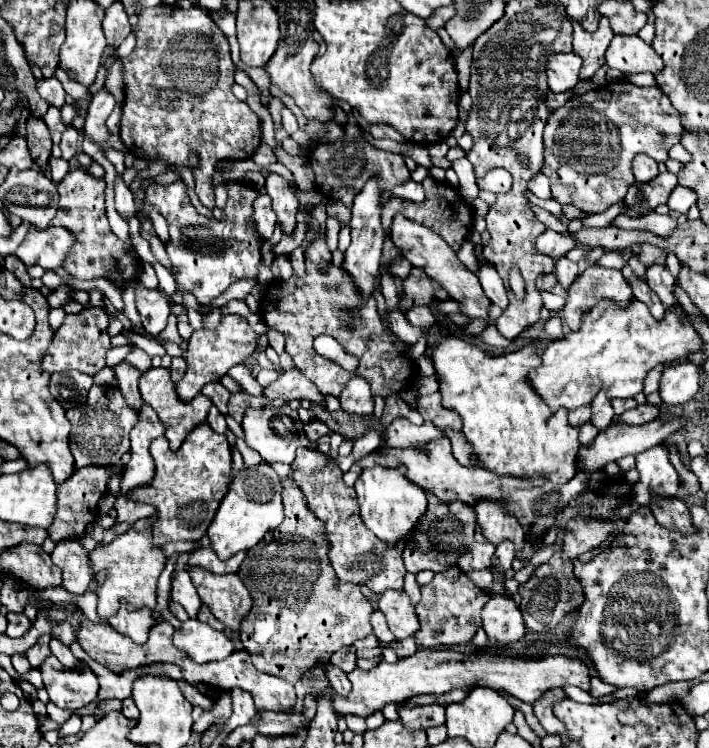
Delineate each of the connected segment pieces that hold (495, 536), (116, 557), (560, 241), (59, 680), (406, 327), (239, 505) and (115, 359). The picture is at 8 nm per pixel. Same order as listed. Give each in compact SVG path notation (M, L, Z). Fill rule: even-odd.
M487 500L483 504L479 504L479 508L475 508L477 514L477 524L481 528L481 534L495 546L499 546L501 542L509 540L515 544L515 552L519 552L523 548L525 542L525 532L519 526L519 522L515 522L515 518L507 516L507 512L503 512L501 504L487 504Z
M139 520L133 524L131 530L117 536L113 542L97 546L89 554L89 564L93 568L93 578L99 572L105 572L105 580L97 586L95 594L99 598L97 614L107 622L111 616L117 614L119 602L127 602L129 608L151 608L155 610L157 604L157 578L163 570L163 552L161 548L153 546L151 542L151 520Z
M545 230L545 234L541 234L535 244L537 250L549 258L561 258L571 248L575 248L575 240L569 234L557 234L551 230Z
M51 654L41 664L41 674L51 702L57 704L59 708L77 710L87 706L97 696L99 680L89 668L85 668L83 672L69 672Z
M394 310L387 317L390 329L393 333L408 346L412 347L422 335L422 329L407 322L405 314L399 310Z
M267 464L243 468L235 474L231 488L227 496L223 498L223 504L219 506L219 512L215 514L215 520L211 522L207 530L207 538L211 542L213 552L219 556L219 560L229 560L233 554L241 550L253 548L261 538L283 520L283 504L281 504L281 480L275 474L275 470Z
M133 346L111 348L111 350L107 352L107 366L109 366L109 368L113 368L113 366L121 364L121 362L123 362L123 358L125 358L125 354L127 354L127 352L131 352L131 348L133 348Z

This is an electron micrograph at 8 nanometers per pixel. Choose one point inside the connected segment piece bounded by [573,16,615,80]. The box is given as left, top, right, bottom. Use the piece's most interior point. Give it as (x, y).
(591, 46)

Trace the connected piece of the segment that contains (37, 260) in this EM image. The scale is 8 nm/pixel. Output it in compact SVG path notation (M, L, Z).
M29 228L25 240L15 250L15 256L27 266L39 264L45 270L59 268L65 252L71 248L75 238L65 228Z

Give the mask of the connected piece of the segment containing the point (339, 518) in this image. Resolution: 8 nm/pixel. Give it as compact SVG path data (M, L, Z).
M299 448L295 460L289 466L289 476L299 484L301 492L307 498L307 504L311 506L311 512L325 522L331 540L329 558L337 576L343 582L365 584L375 594L383 594L385 590L401 590L403 578L407 574L401 558L403 546L395 544L395 548L391 548L391 544L379 544L379 540L375 540L375 536L371 536L371 532L363 528L355 490L343 482L343 474L337 468L335 460L317 450Z

